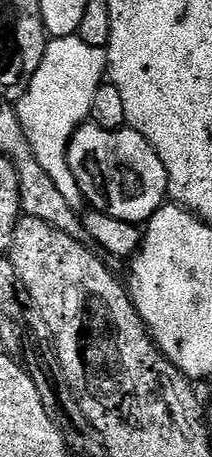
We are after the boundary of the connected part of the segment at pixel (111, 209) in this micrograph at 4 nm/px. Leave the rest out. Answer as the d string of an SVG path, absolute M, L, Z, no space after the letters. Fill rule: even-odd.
M93 122L83 124L70 140L68 162L72 174L76 174L76 182L80 186L85 203L90 204L89 207L93 211L102 212L105 216L142 226L152 218L152 214L156 214L158 208L167 203L170 191L168 170L164 170L160 154L156 154L156 150L152 150L149 142L128 126L116 130L104 130Z

